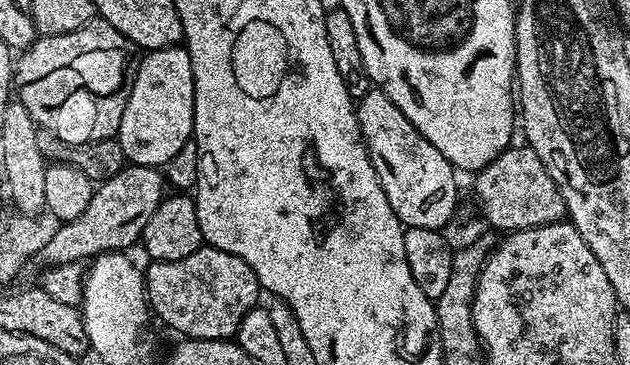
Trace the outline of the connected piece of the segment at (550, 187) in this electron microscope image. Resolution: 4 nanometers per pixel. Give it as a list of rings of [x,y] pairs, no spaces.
[[[523,144],[522,149],[511,147],[492,162],[486,165],[475,177],[474,187],[478,191],[478,197],[482,200],[482,207],[486,211],[484,217],[495,230],[509,231],[512,229],[535,229],[541,225],[559,224],[567,216],[566,203],[552,175],[544,167],[540,155],[528,144]]]

